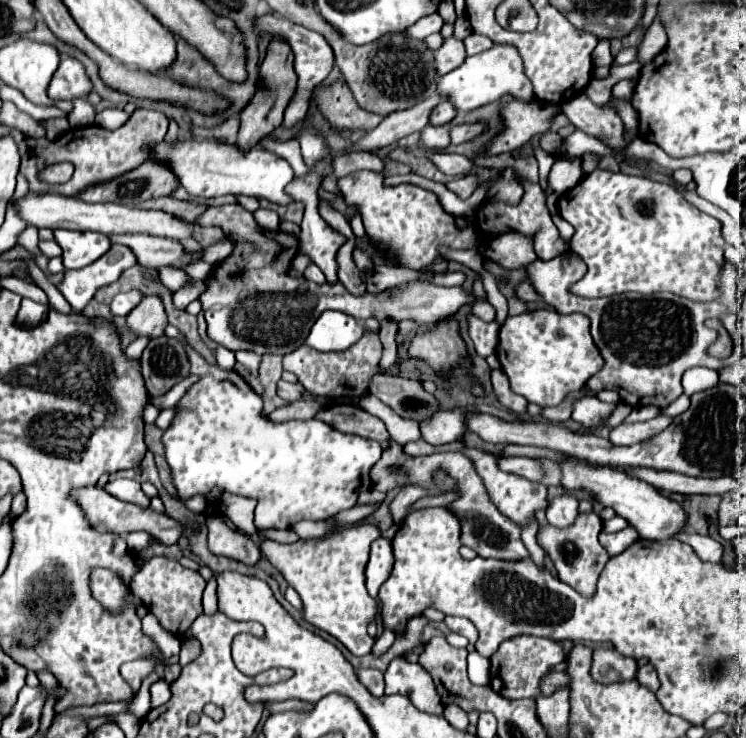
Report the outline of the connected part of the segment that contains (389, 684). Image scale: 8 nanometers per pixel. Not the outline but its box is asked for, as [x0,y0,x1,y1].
[385,655,443,713]

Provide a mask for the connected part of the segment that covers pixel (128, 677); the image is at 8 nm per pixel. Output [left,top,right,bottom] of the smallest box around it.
[121,659,157,699]

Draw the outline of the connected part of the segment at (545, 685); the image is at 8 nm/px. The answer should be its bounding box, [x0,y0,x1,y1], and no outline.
[541,672,569,696]

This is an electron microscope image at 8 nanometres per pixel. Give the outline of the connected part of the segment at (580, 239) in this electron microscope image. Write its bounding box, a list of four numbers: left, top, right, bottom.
[559,169,725,301]

